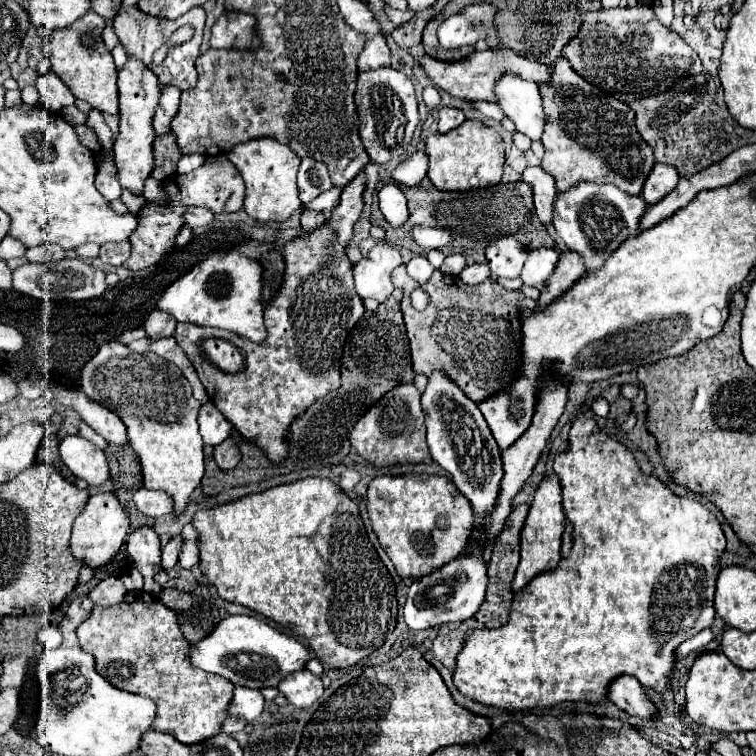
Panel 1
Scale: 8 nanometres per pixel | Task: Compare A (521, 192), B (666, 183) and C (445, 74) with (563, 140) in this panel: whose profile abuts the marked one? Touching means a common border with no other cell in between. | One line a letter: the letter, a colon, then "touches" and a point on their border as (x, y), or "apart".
A: apart
B: touches (646, 179)
C: touches (551, 78)

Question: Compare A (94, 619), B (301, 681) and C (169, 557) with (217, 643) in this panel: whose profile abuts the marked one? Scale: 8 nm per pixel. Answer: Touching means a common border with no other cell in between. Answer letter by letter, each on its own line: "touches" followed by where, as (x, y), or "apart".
A: touches (208, 671)
B: touches (289, 674)
C: apart

